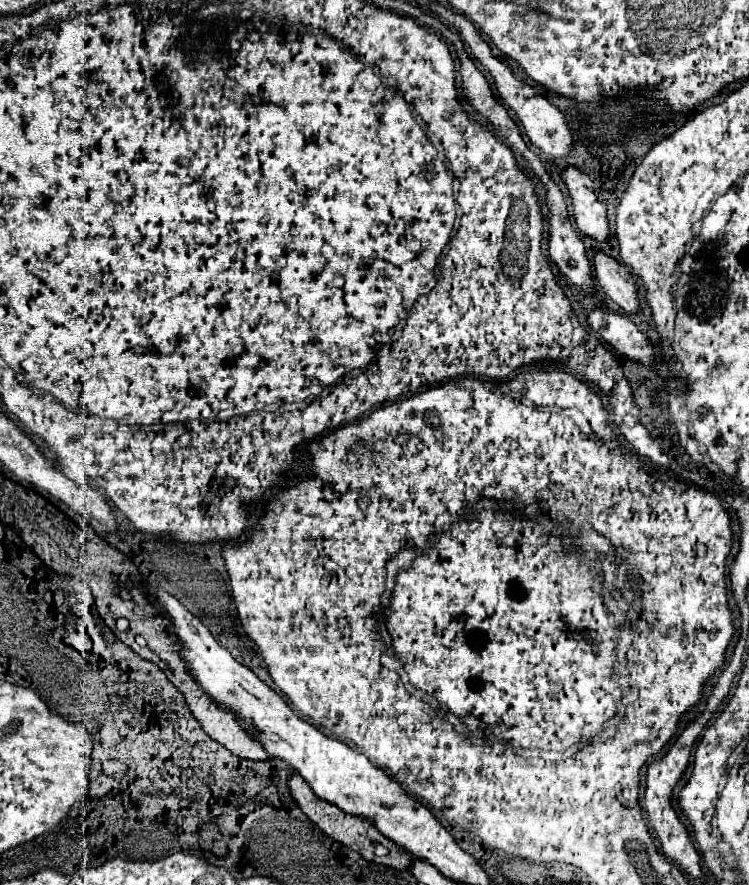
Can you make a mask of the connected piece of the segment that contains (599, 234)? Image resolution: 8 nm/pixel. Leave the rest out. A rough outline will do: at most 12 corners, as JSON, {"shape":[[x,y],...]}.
{"shape":[[588,170],[562,178],[580,232],[598,244],[612,234],[608,208]]}

